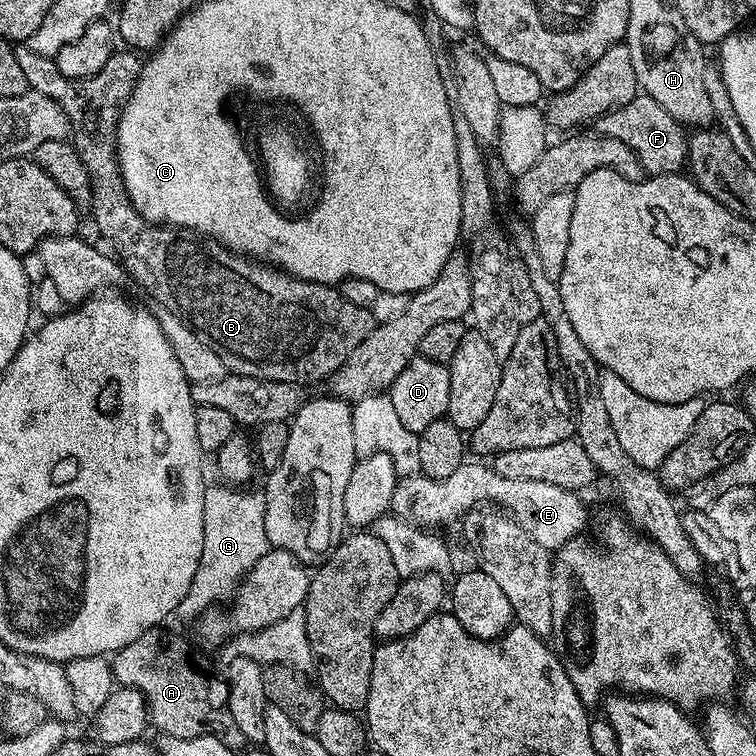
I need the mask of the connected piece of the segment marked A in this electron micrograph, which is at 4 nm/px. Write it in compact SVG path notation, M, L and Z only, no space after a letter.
M157 626L146 630L146 634L134 638L130 646L117 650L111 657L111 661L113 681L126 688L136 688L143 694L151 727L157 728L157 733L174 738L198 738L210 733L228 748L240 750L245 747L246 741L242 730L238 730L227 707L216 708L215 702L208 697L208 676L192 665L192 656L188 653L187 642L178 633L171 632L168 626Z

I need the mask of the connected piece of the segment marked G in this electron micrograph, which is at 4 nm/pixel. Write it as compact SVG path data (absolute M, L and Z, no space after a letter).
M218 482L213 488L205 487L202 558L198 558L198 570L194 570L194 582L190 582L186 598L176 607L177 617L192 622L213 606L227 601L240 587L245 574L270 551L263 491L242 491L246 490L235 490Z

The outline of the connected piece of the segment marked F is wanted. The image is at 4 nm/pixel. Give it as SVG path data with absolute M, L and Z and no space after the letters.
M638 94L620 108L607 112L598 121L598 132L601 136L618 138L634 150L638 162L642 162L648 176L670 176L679 173L685 167L688 158L688 136L685 125L680 124L673 116L666 114L654 98Z

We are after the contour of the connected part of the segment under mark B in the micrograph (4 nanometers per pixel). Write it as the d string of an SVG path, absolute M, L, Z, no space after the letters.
M17 43L14 51L29 89L41 92L68 115L70 143L82 158L86 174L90 174L90 218L97 223L101 237L112 243L111 251L124 265L125 273L131 279L133 276L153 296L156 304L166 306L166 310L189 324L192 333L206 342L206 346L210 346L210 350L214 350L218 358L222 358L225 369L237 376L303 386L307 380L324 380L344 368L346 358L354 350L354 346L358 346L358 342L366 339L376 328L376 320L365 305L363 308L362 305L347 300L342 293L336 292L340 290L335 287L311 284L309 280L290 276L267 262L242 256L238 252L229 252L216 240L171 226L150 224L140 217L138 210L134 210L116 162L116 122L124 101L128 99L140 76L142 60L141 57L136 57L139 55L135 51L113 51L110 62L106 62L106 66L102 66L96 76L85 80L66 78L66 74L58 70L53 57L34 54L27 43Z

